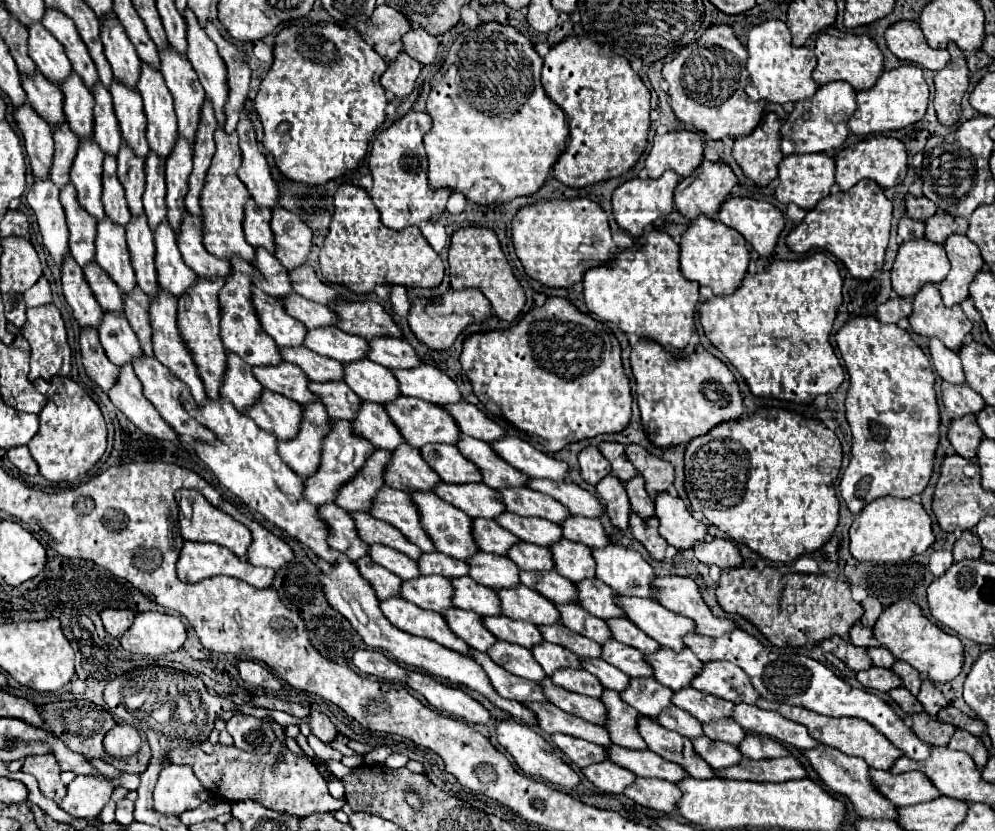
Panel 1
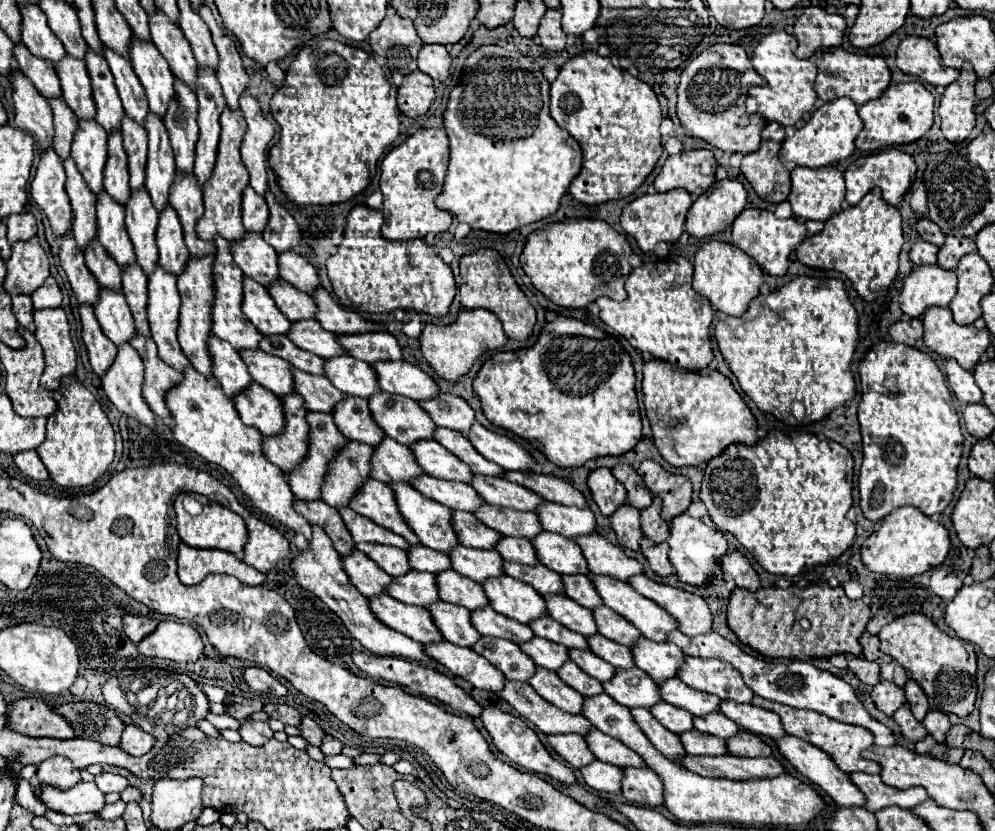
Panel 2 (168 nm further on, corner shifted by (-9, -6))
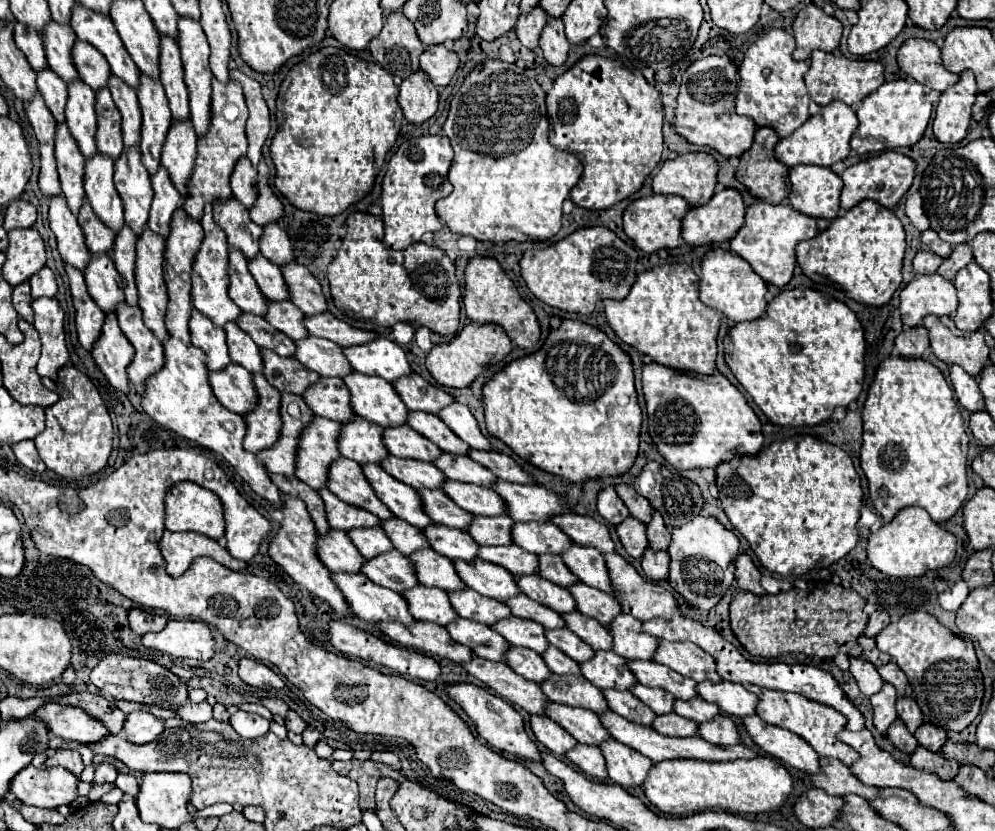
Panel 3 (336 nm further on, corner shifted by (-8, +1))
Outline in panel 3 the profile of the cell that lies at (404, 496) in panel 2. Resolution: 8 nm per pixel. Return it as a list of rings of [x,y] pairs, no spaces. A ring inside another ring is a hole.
[[[366,463],[362,465],[366,479],[374,487],[376,495],[384,501],[384,505],[398,517],[408,521],[410,525],[418,527],[420,531],[434,525],[430,517],[426,517],[426,511],[422,509],[422,499],[418,497],[416,489],[410,489],[410,485],[400,483],[398,479],[390,477],[380,465]]]

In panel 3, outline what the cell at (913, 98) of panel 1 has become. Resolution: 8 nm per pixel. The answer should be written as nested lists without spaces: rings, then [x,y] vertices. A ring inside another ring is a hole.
[[[898,79],[884,83],[880,89],[870,93],[866,99],[862,99],[862,103],[856,109],[860,125],[850,139],[850,147],[856,153],[864,155],[864,153],[888,151],[896,147],[910,147],[916,141],[920,141],[932,115],[932,105],[926,99],[928,91],[930,91],[928,87],[916,81],[908,83],[906,79]]]

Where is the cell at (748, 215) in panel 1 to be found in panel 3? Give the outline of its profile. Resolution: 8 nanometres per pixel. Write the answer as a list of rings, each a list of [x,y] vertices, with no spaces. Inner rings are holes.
[[[754,203],[748,207],[744,225],[738,229],[738,233],[730,241],[730,247],[734,253],[746,259],[764,281],[784,287],[792,279],[792,273],[794,273],[796,243],[804,239],[812,239],[816,233],[818,233],[816,219],[806,217],[804,213],[798,213],[796,209],[790,209],[790,205]]]

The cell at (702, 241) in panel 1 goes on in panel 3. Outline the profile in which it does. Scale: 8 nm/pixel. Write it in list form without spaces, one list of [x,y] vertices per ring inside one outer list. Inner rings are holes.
[[[710,249],[702,257],[700,265],[702,265],[702,275],[700,275],[698,291],[700,291],[702,303],[722,311],[734,323],[752,321],[766,313],[766,297],[764,297],[766,281],[762,281],[758,277],[758,273],[754,273],[754,269],[750,269],[748,261],[744,261],[742,257],[738,257],[730,251],[724,251],[724,249]]]

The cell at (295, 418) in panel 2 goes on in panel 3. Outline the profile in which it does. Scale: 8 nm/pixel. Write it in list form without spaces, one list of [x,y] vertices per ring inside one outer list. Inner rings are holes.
[[[262,373],[254,375],[254,385],[258,389],[258,407],[246,415],[246,439],[244,449],[250,453],[260,453],[270,449],[282,431],[280,417],[280,391],[274,389]]]

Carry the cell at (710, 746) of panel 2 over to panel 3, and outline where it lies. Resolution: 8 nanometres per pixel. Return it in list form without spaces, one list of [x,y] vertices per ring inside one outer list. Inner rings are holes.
[[[676,713],[658,715],[652,727],[658,733],[670,735],[670,737],[694,737],[694,735],[698,735],[698,723],[694,723],[686,717],[680,717]]]

